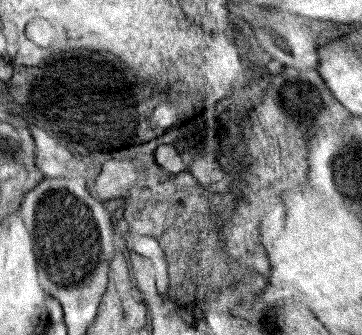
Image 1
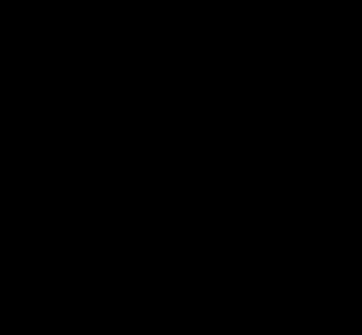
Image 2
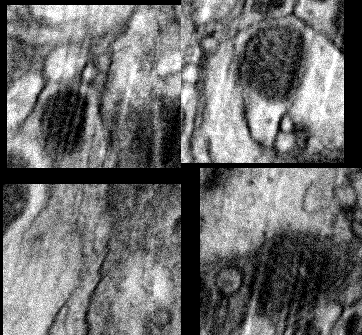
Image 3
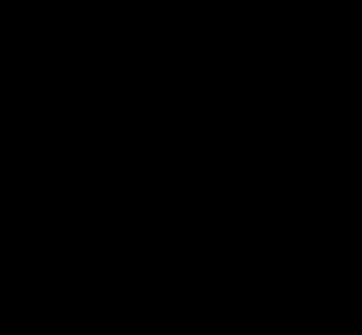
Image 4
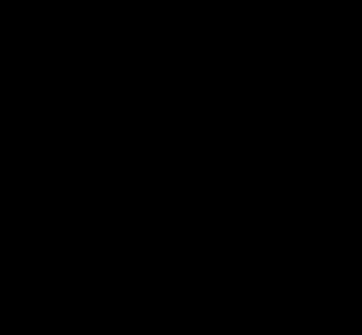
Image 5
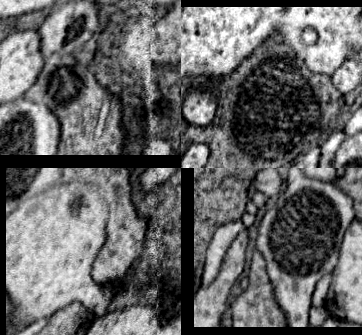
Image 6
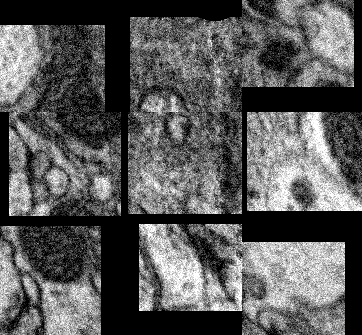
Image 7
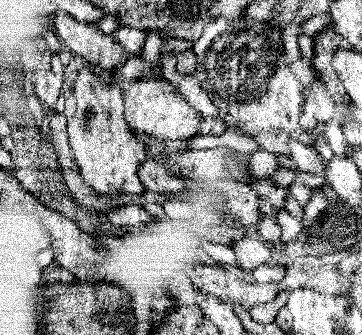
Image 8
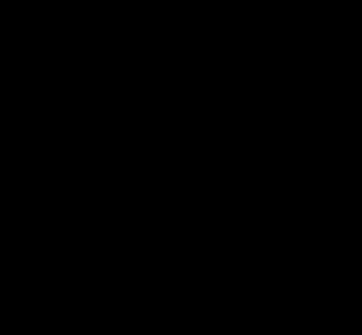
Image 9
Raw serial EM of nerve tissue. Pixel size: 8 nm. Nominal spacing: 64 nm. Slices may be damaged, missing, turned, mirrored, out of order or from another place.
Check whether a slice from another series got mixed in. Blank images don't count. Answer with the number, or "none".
8

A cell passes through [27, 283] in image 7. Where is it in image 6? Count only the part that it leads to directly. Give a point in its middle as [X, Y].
[320, 295]

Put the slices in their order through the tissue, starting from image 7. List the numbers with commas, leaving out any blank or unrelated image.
7, 6, 1, 3

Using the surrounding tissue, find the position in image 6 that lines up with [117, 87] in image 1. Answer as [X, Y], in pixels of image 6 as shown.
[250, 90]

